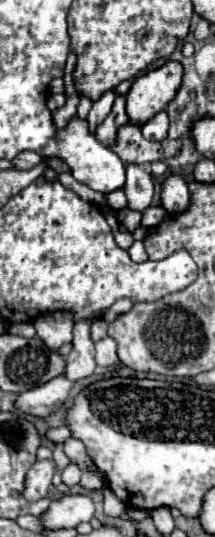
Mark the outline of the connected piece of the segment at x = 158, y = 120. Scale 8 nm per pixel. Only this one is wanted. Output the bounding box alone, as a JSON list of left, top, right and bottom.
[140,112,168,140]

